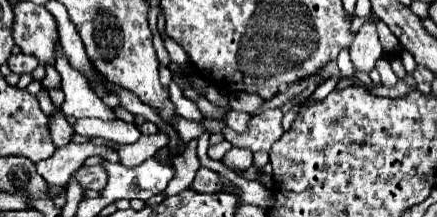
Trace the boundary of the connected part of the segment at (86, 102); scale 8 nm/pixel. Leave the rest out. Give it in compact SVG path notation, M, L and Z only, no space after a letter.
M57 47L57 63L55 69L61 73L61 83L63 83L63 93L65 100L61 106L61 111L65 116L72 116L75 119L99 117L99 119L115 119L113 109L107 107L89 87L87 79L75 71L61 47Z

